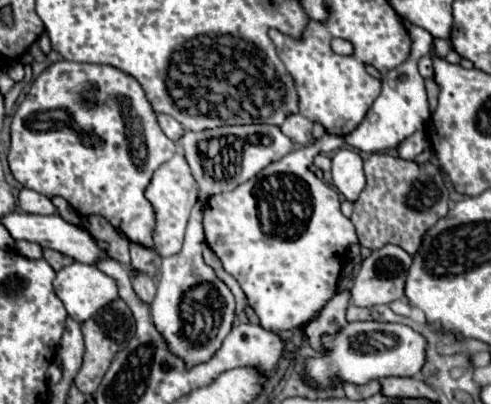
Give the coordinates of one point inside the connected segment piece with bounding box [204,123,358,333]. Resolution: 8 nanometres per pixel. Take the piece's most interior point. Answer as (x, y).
(282, 234)

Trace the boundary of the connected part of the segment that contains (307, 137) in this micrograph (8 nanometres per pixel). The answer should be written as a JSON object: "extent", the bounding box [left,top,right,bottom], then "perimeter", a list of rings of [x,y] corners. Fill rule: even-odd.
{"extent":[280,115,312,145],"perimeter":[[[290,115],[286,121],[280,125],[282,133],[288,135],[294,143],[298,145],[308,145],[312,143],[312,121],[302,117],[302,115]]]}

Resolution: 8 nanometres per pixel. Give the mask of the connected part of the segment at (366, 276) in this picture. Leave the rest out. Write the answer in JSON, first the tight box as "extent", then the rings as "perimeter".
{"extent":[350,245,412,307],"perimeter":[[[384,245],[382,249],[372,251],[370,257],[362,261],[358,275],[352,279],[352,287],[350,287],[352,305],[374,307],[374,305],[402,299],[402,285],[406,281],[406,269],[410,267],[410,261],[412,261],[412,255],[408,255],[404,249],[398,249],[396,245]]]}

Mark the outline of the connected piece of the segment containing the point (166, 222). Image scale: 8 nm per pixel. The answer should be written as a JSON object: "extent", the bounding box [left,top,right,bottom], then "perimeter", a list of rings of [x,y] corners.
{"extent":[146,151,198,257],"perimeter":[[[178,151],[170,161],[166,161],[152,177],[148,189],[146,189],[146,199],[154,205],[156,211],[156,229],[154,229],[154,243],[156,243],[156,253],[160,257],[170,257],[178,253],[184,241],[184,229],[190,217],[190,209],[194,207],[198,199],[198,185],[196,179],[190,173],[190,167],[186,163],[186,157],[182,151]]]}

